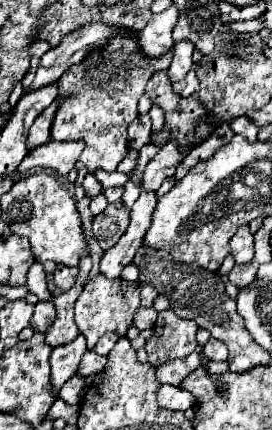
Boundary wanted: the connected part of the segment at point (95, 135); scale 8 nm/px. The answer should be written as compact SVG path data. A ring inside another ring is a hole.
M136 34L130 38L114 38L106 50L98 50L98 54L90 54L82 66L74 66L74 70L66 72L58 84L60 94L70 94L66 102L62 102L62 110L58 110L52 126L52 140L84 140L86 150L82 152L76 168L88 168L92 174L96 168L106 172L114 172L116 166L128 154L128 126L138 116L138 100L146 90L146 82L158 70L168 70L170 54L164 54L158 60L148 60L138 54Z

